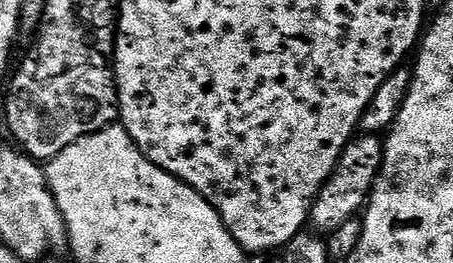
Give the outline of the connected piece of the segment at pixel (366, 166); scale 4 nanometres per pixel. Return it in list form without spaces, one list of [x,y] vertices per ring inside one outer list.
[[[360,134],[348,141],[327,182],[321,186],[320,193],[310,205],[310,224],[317,228],[317,233],[332,232],[342,227],[356,211],[357,215],[365,207],[383,160],[384,140],[379,135]]]

